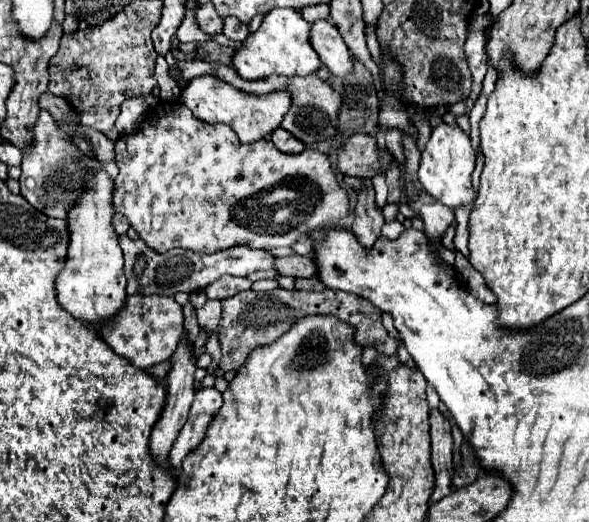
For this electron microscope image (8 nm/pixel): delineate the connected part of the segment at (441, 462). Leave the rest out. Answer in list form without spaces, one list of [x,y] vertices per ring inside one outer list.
[[[439,409],[431,411],[431,463],[435,469],[435,491],[429,499],[429,505],[443,499],[451,493],[453,479],[453,439],[451,423],[441,415]]]

